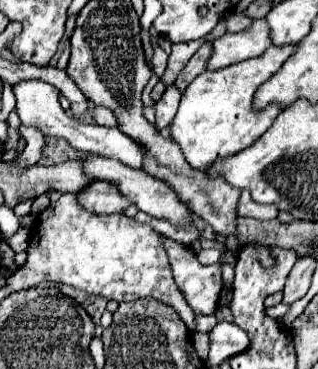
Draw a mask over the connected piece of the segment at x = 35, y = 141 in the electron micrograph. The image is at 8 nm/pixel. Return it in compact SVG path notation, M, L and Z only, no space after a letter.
M21 126L19 132L25 136L27 140L27 146L25 150L21 152L21 156L17 158L17 164L37 164L39 158L43 156L43 148L45 148L45 136L39 134L39 130L35 128L27 128L27 126Z

